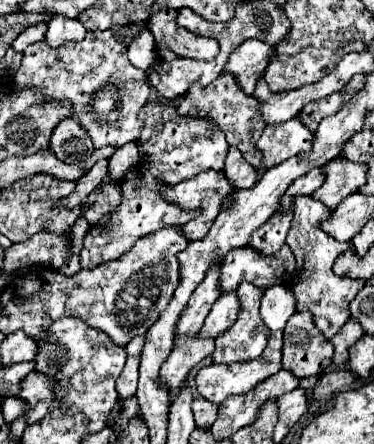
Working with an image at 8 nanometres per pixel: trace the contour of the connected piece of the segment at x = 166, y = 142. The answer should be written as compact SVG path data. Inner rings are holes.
M149 104L143 112L143 122L145 126L139 138L141 164L161 182L175 184L205 170L223 170L229 146L219 130L207 138L207 130L211 128L211 122L207 122L207 118L179 118L173 106Z

